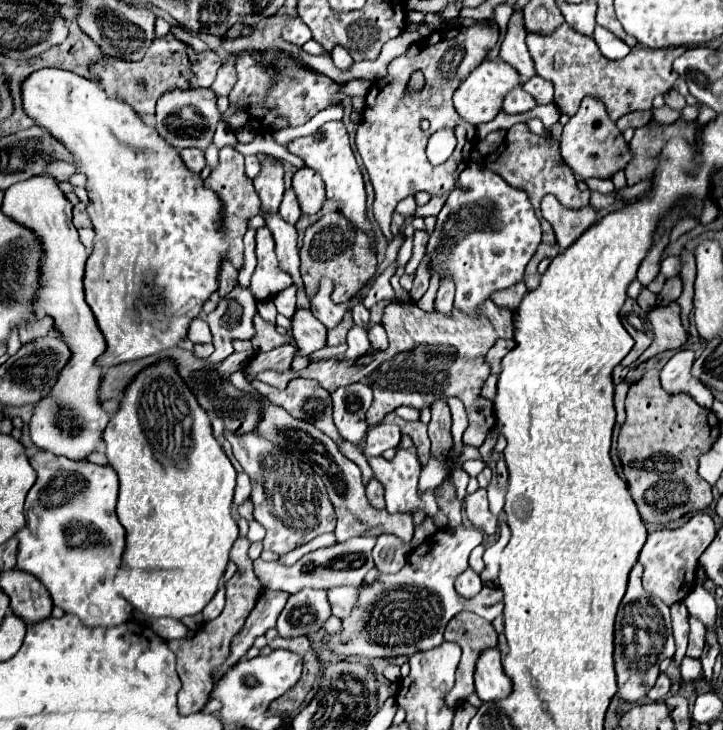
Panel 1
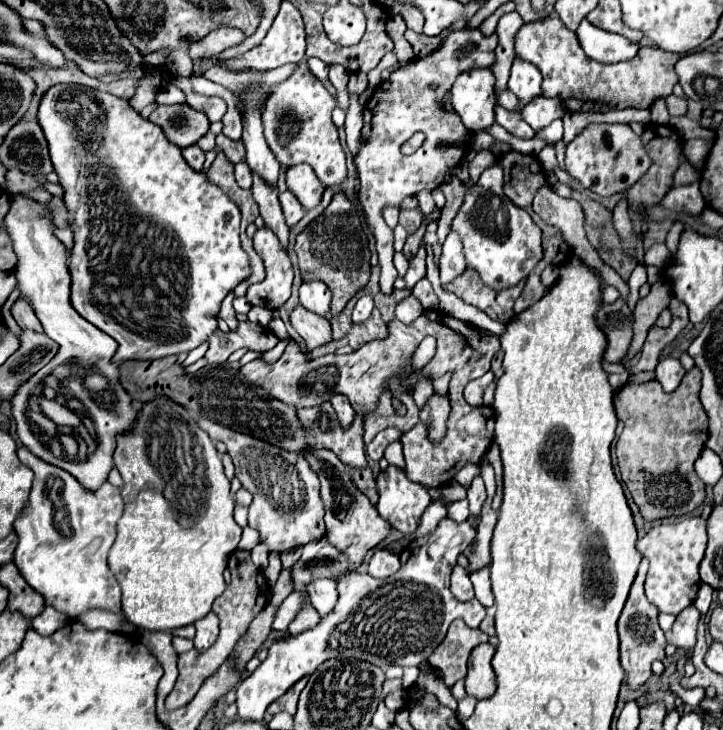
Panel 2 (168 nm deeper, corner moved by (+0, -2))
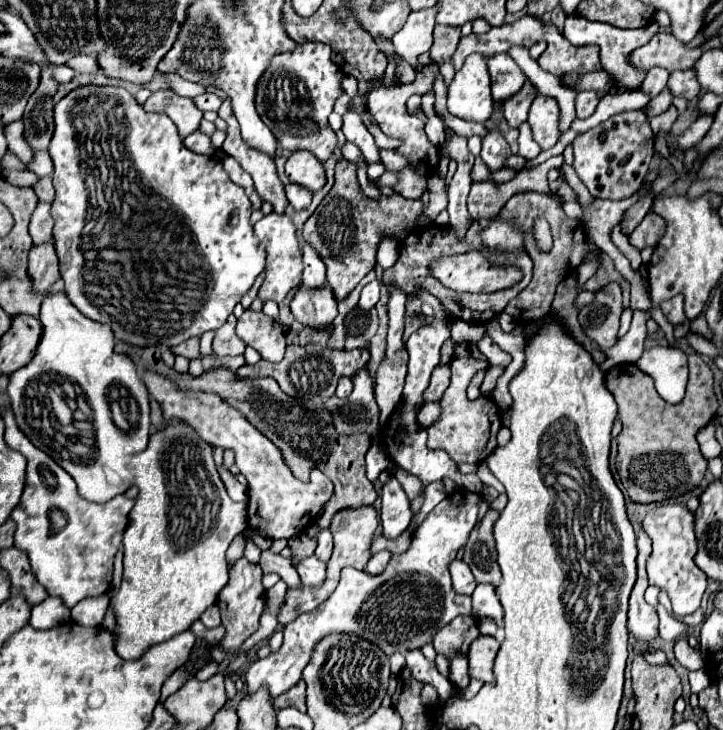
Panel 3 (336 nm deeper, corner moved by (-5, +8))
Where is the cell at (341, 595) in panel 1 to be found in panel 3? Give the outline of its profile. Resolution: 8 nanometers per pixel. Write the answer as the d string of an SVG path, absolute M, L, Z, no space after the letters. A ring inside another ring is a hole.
M314 556L298 562L296 570L302 578L302 584L306 584L306 586L320 586L326 580L326 564L316 560Z

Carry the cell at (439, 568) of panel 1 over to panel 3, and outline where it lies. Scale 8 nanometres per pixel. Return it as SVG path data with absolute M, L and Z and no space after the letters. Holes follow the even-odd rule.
M468 490L448 494L416 528L410 548L400 556L392 556L382 574L372 576L366 570L344 568L338 588L316 610L306 612L284 626L282 648L268 658L256 660L246 670L248 692L266 688L270 698L276 698L290 690L310 662L314 646L330 634L356 634L378 644L388 656L394 652L406 654L428 644L444 624L454 620L454 616L470 614L472 598L458 594L456 600L448 566L478 522L478 502L480 494Z

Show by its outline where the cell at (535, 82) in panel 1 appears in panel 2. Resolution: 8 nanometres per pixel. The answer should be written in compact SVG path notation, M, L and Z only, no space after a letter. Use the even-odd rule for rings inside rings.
M541 96L541 98L535 98L535 102L527 104L527 106L523 108L521 116L523 116L523 120L525 120L535 132L539 132L541 128L549 126L553 120L563 118L565 112L567 112L567 110L565 110L563 102L559 102L559 98L545 98L545 96Z

